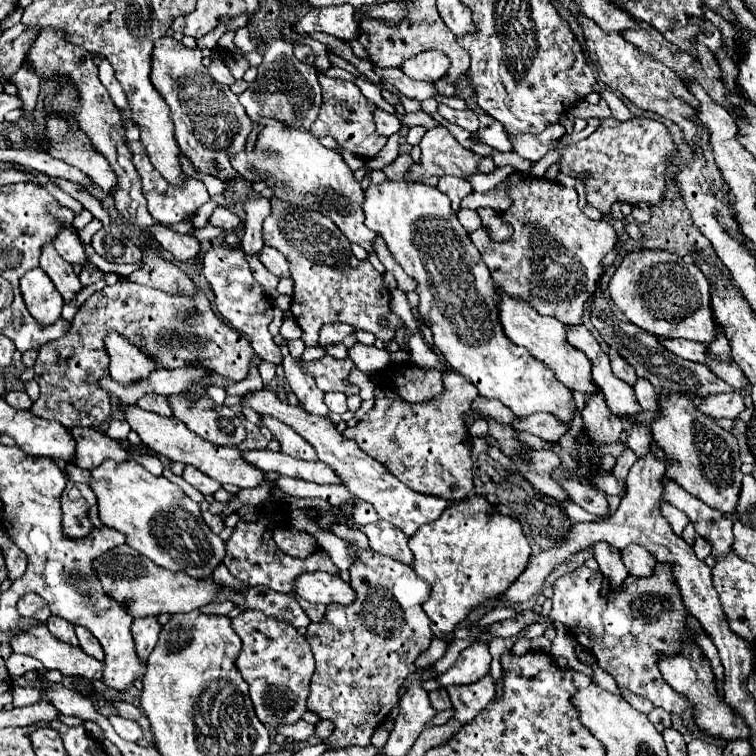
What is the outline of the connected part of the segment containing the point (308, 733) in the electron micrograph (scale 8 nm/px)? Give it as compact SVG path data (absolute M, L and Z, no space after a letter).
M301 720L301 722L293 724L293 726L279 726L277 732L283 734L285 738L289 738L289 740L303 742L303 740L307 740L307 738L311 738L315 734L315 726L305 722L305 720Z

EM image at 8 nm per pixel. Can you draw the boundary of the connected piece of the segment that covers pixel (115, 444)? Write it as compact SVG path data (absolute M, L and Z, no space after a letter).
M71 430L77 438L77 466L85 470L97 468L103 460L111 458L115 462L129 460L129 452L119 440L109 438L101 430Z

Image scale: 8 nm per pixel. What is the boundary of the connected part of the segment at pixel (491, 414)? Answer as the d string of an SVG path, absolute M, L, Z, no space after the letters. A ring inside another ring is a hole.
M477 396L473 402L471 402L473 410L477 410L479 414L483 414L485 418L491 418L495 422L501 422L503 426L511 426L513 428L513 422L517 420L517 416L507 410L507 406L503 406L499 400L489 400L489 398L483 398L483 396Z

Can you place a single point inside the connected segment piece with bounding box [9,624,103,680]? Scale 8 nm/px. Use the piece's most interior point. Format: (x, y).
(37, 642)

